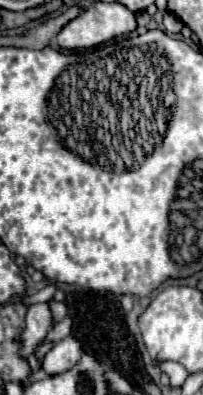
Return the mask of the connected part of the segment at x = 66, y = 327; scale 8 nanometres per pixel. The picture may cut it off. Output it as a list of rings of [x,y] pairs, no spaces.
[[[66,315],[60,323],[56,323],[56,325],[52,327],[52,331],[50,331],[50,333],[48,333],[48,337],[46,337],[46,343],[38,347],[38,359],[42,359],[42,357],[46,355],[46,351],[52,347],[52,343],[54,343],[54,341],[68,337],[68,335],[70,335],[70,331],[72,331],[72,319],[70,319],[70,315]]]

